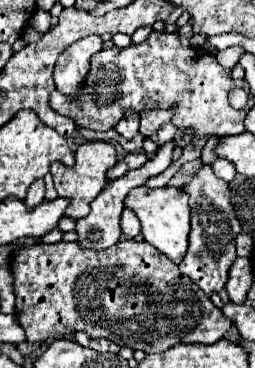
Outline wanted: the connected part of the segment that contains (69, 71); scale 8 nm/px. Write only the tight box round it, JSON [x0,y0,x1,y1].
[55,35,103,100]

